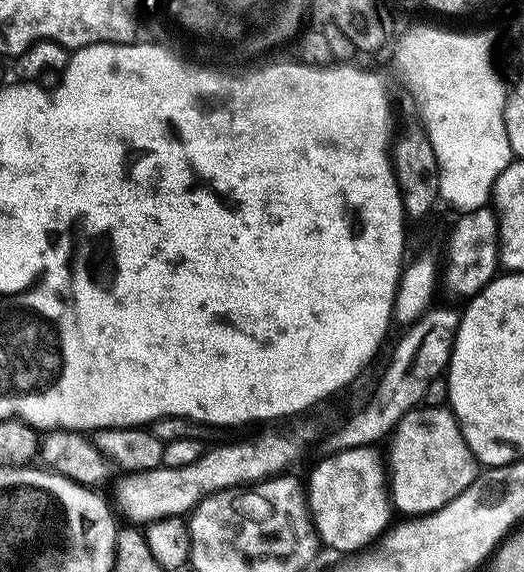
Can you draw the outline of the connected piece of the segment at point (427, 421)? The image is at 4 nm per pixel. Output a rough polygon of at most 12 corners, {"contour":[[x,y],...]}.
{"contour":[[419,405],[389,436],[395,512],[438,511],[480,474],[454,412]]}

